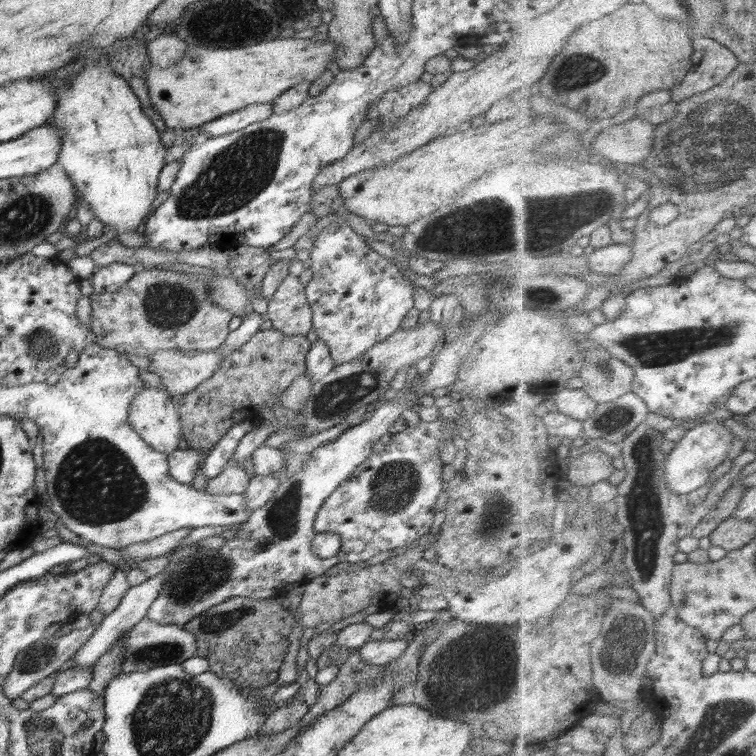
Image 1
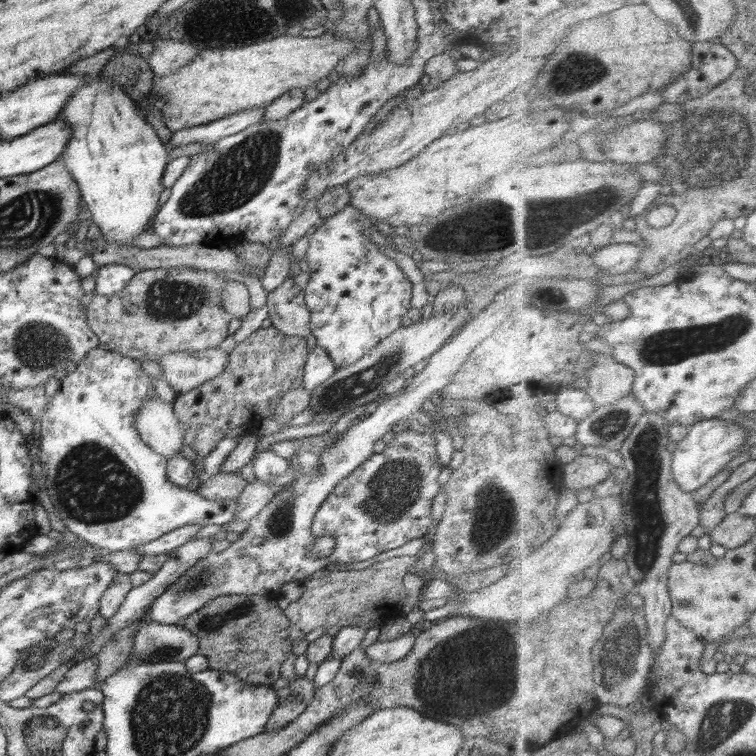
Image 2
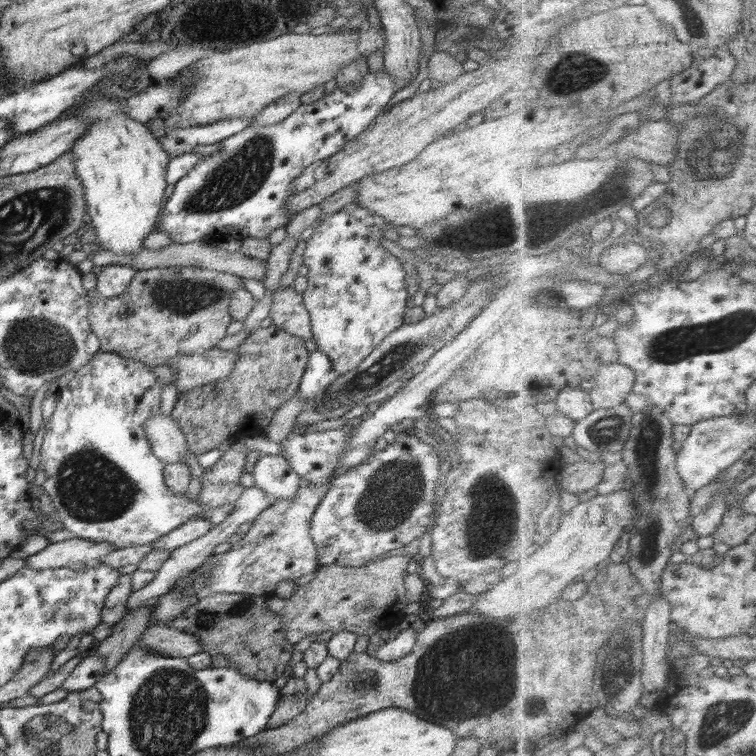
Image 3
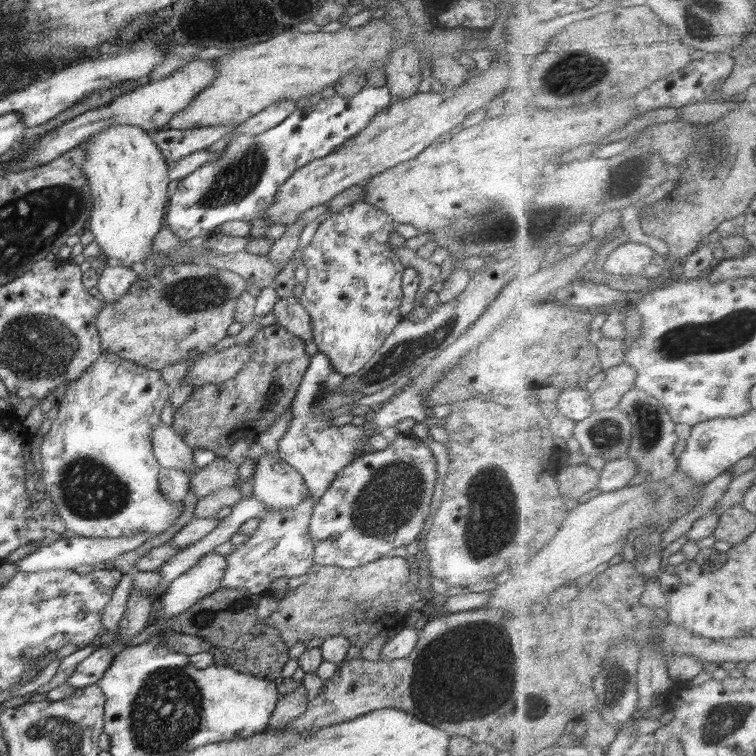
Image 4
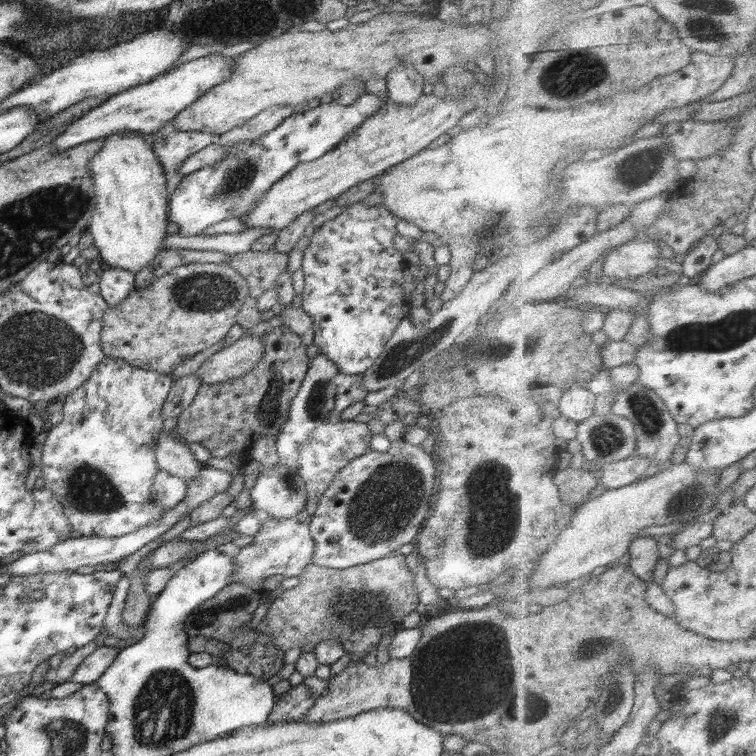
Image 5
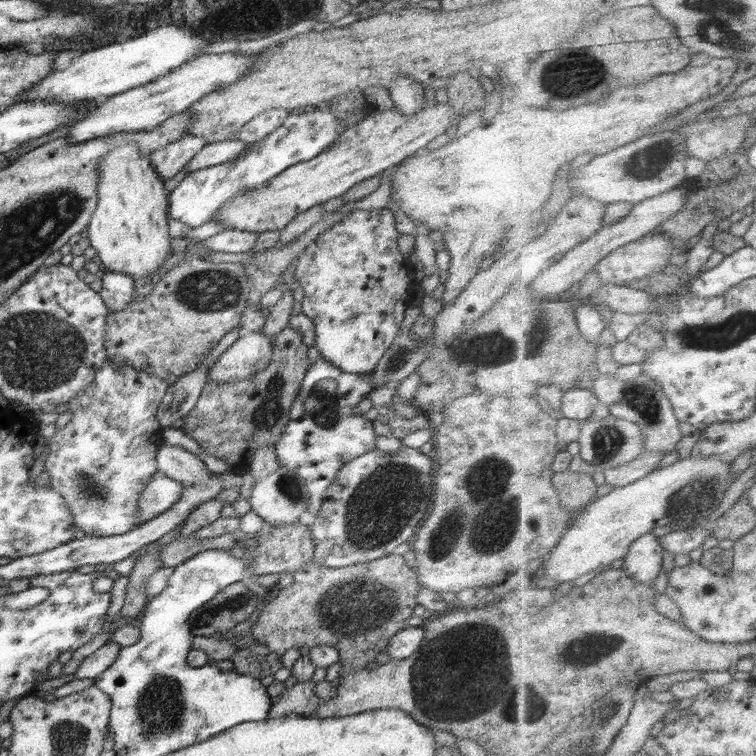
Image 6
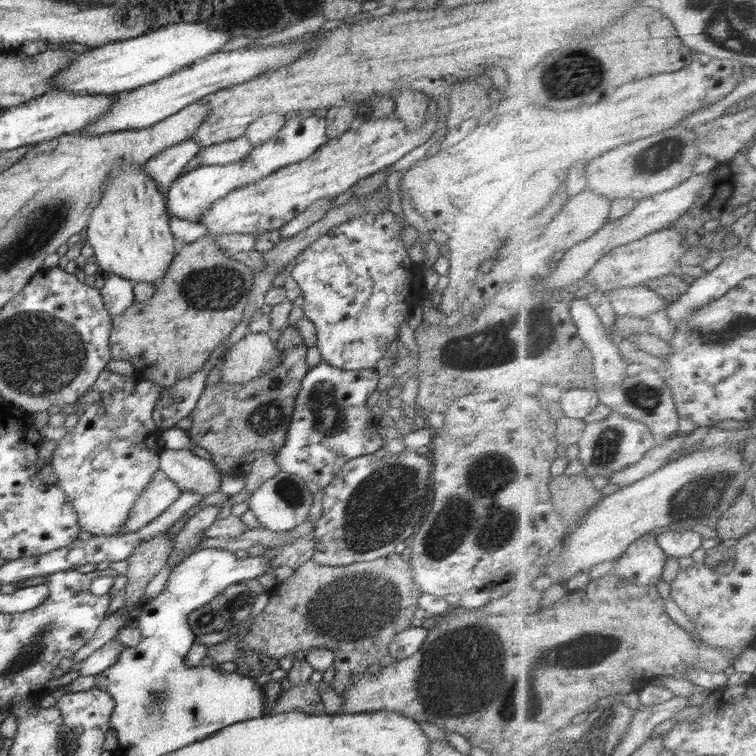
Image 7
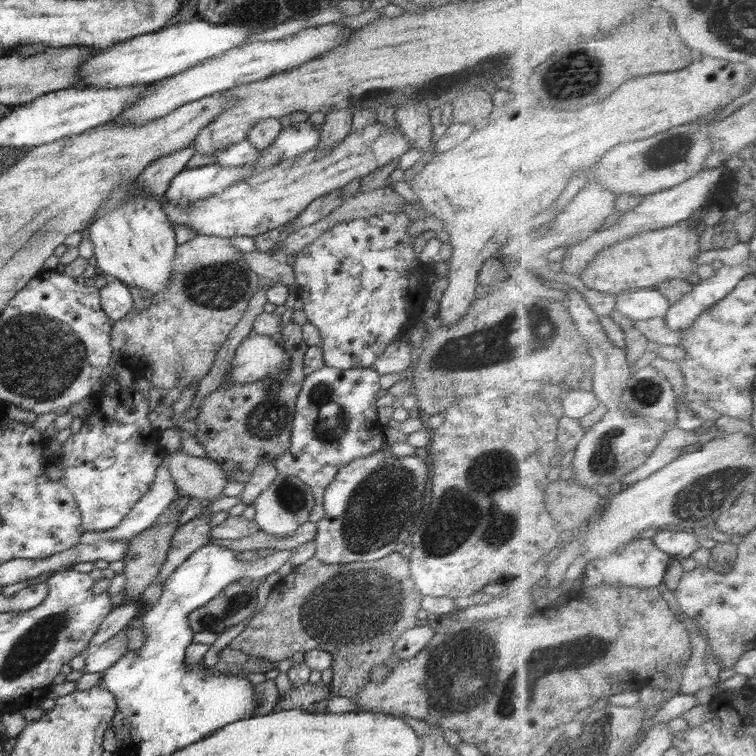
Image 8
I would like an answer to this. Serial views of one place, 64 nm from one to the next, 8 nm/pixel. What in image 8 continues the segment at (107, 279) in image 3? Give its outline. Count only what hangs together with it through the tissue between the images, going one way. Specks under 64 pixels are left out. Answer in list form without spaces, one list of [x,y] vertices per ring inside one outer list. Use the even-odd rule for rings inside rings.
[[[110,278],[108,283],[99,289],[99,296],[102,310],[112,322],[124,318],[135,308],[130,286],[118,279]]]

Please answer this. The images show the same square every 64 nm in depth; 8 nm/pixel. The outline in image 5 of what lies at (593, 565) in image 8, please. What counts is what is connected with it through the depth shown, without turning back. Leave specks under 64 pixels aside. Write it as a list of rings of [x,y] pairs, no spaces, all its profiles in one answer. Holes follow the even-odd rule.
[[[658,537],[638,538],[633,542],[632,561],[629,562],[633,566],[633,572],[637,577],[644,579],[646,582],[654,580],[656,576],[656,564],[660,560],[660,546],[658,546]]]

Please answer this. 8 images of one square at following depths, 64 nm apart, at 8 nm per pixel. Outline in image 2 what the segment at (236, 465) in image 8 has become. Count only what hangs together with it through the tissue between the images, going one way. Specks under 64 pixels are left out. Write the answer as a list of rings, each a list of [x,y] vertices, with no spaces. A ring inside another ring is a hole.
[[[274,326],[260,327],[236,344],[228,355],[226,369],[218,377],[203,382],[194,387],[194,390],[177,394],[172,407],[178,417],[178,424],[182,427],[185,443],[198,454],[198,460],[204,460],[218,442],[236,427],[246,426],[247,432],[251,433],[264,418],[276,414],[278,403],[286,391],[302,385],[308,353],[305,338],[288,336]]]

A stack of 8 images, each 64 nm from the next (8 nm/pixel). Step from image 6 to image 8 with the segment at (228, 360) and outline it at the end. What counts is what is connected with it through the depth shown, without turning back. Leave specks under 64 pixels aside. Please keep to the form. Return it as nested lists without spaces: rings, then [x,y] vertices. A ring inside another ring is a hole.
[[[252,333],[236,347],[234,358],[227,372],[230,372],[228,376],[230,376],[234,385],[241,385],[261,381],[270,375],[275,375],[277,372],[286,371],[286,369],[290,369],[290,358],[288,358],[286,350],[278,344],[277,338]]]

